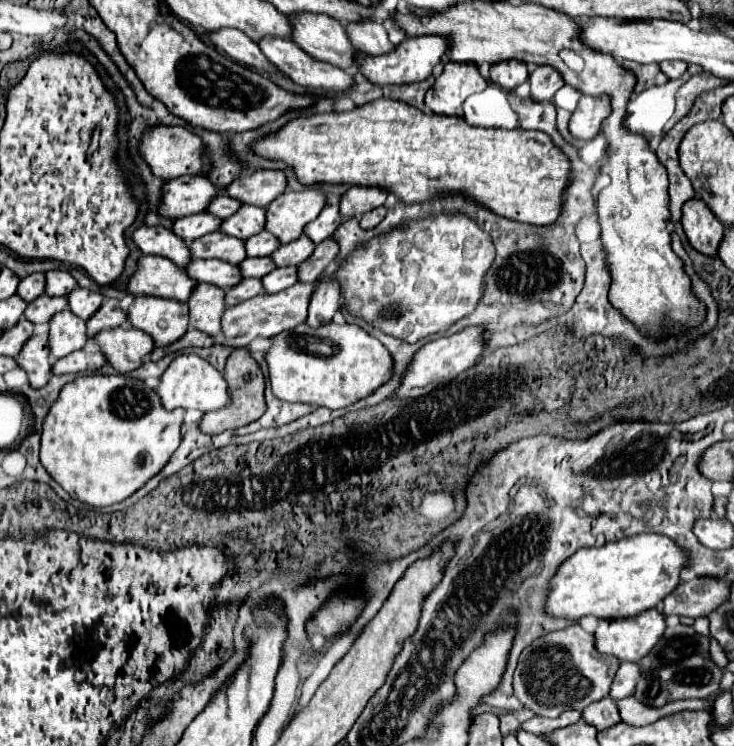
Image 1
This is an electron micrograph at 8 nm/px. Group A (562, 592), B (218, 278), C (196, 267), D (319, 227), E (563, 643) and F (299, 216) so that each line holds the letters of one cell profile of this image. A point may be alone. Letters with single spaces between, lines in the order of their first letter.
A
B C
D
E
F

